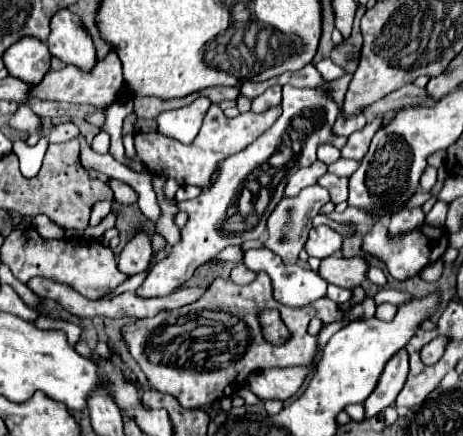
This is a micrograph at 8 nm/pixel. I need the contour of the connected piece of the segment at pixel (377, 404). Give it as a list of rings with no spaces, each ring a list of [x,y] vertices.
[[[401,349],[399,355],[391,357],[391,361],[387,361],[387,365],[379,377],[379,385],[363,403],[365,405],[365,417],[373,417],[373,415],[381,413],[385,407],[389,407],[391,403],[395,403],[395,397],[403,389],[407,373],[409,373],[407,351]]]

